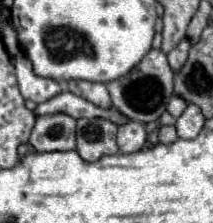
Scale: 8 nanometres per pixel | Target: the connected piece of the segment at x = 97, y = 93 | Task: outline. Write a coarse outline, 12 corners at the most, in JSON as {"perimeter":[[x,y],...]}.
{"perimeter":[[76,81],[76,93],[86,101],[110,109],[104,83]]}

